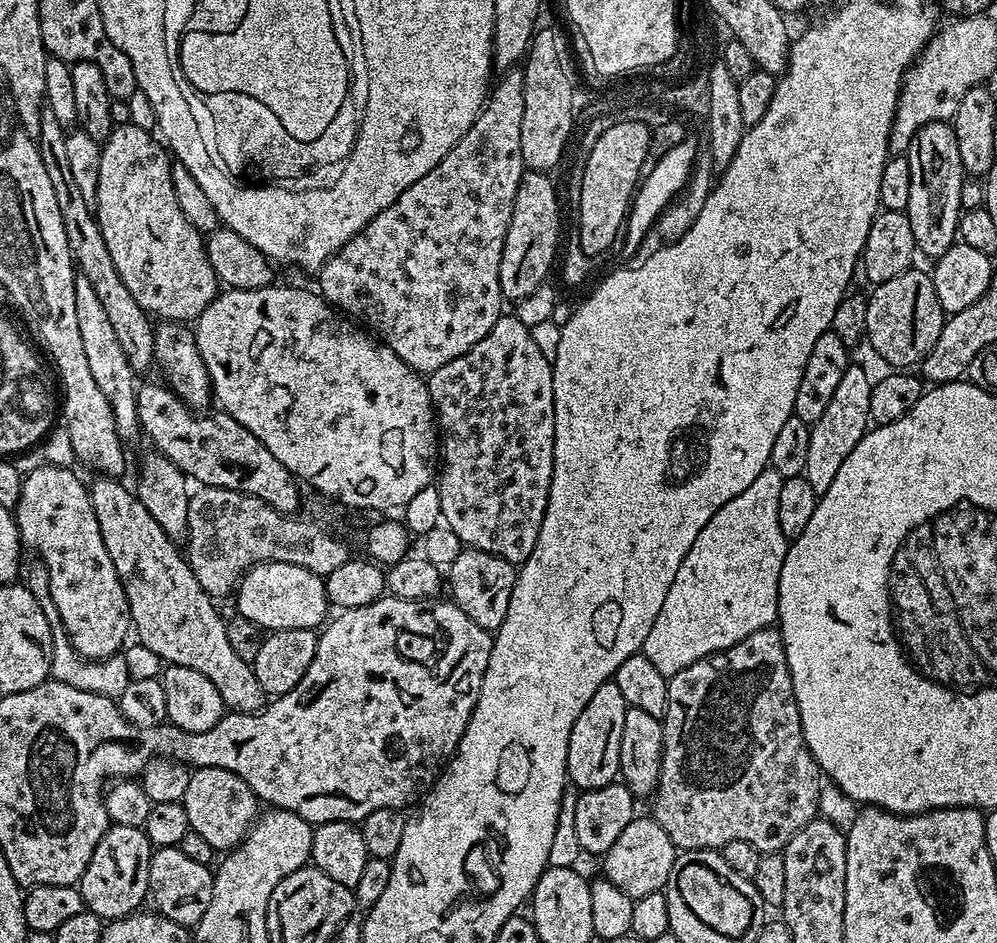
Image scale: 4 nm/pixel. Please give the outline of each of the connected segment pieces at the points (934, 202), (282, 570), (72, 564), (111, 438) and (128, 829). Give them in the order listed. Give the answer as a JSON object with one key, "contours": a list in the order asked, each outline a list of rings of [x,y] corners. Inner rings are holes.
{"contours":[[[[935,118],[929,119],[917,130],[910,151],[910,202],[907,206],[910,230],[914,230],[916,247],[933,258],[939,258],[957,243],[962,209],[962,186],[966,173],[958,154],[956,129],[951,123]]],[[[290,562],[255,564],[243,578],[234,593],[236,608],[244,620],[268,628],[272,632],[295,628],[319,629],[329,619],[330,605],[324,589],[324,577],[294,566]]],[[[47,462],[41,465],[41,468],[24,476],[22,494],[14,509],[16,522],[20,526],[36,524],[36,544],[40,547],[38,556],[49,571],[50,594],[58,606],[72,645],[80,653],[96,658],[119,653],[128,632],[130,636],[133,631],[132,615],[124,587],[118,578],[118,570],[114,570],[114,562],[110,562],[110,554],[106,554],[106,542],[102,542],[102,530],[98,530],[98,518],[94,514],[89,485],[83,484],[72,468],[59,468]]],[[[68,300],[68,304],[60,304],[56,312],[44,312],[44,316],[40,316],[40,312],[30,312],[30,316],[36,328],[44,324],[44,332],[39,335],[39,339],[48,347],[48,352],[60,371],[58,384],[59,387],[60,384],[64,387],[62,424],[73,443],[77,461],[81,465],[89,464],[96,474],[123,477],[125,445],[116,433],[110,402],[106,402],[106,394],[98,390],[98,382],[94,382],[94,374],[90,374],[90,366],[86,363],[86,353],[82,347],[82,334],[78,331],[78,317],[75,311],[72,312],[72,300]]],[[[112,824],[98,842],[98,846],[78,882],[80,897],[84,900],[85,909],[93,912],[105,922],[121,920],[122,917],[131,916],[133,912],[137,911],[143,905],[140,903],[143,900],[147,901],[150,896],[148,879],[150,878],[150,862],[153,851],[154,845],[148,840],[148,835],[144,832],[143,827],[135,828],[134,826]]]]}

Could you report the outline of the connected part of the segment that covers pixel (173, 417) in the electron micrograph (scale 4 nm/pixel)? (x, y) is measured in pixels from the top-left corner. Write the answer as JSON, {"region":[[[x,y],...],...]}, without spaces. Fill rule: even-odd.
{"region":[[[141,383],[136,390],[141,429],[156,443],[157,453],[168,458],[189,481],[197,480],[197,485],[250,494],[279,512],[299,513],[301,485],[246,426],[223,410],[216,410],[213,416],[197,414],[171,388],[160,384]]]}

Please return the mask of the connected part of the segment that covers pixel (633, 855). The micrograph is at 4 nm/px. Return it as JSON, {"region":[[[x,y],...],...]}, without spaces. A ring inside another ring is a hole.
{"region":[[[633,818],[630,826],[626,826],[622,834],[618,834],[614,846],[610,846],[610,850],[602,856],[604,860],[603,879],[618,886],[618,890],[632,897],[633,901],[640,900],[644,895],[661,891],[667,885],[670,870],[678,855],[676,845],[670,842],[670,834],[662,830],[662,826],[655,818],[640,819]]]}

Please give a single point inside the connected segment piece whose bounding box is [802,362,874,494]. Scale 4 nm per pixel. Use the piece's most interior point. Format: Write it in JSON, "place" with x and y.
{"place":[847,418]}

